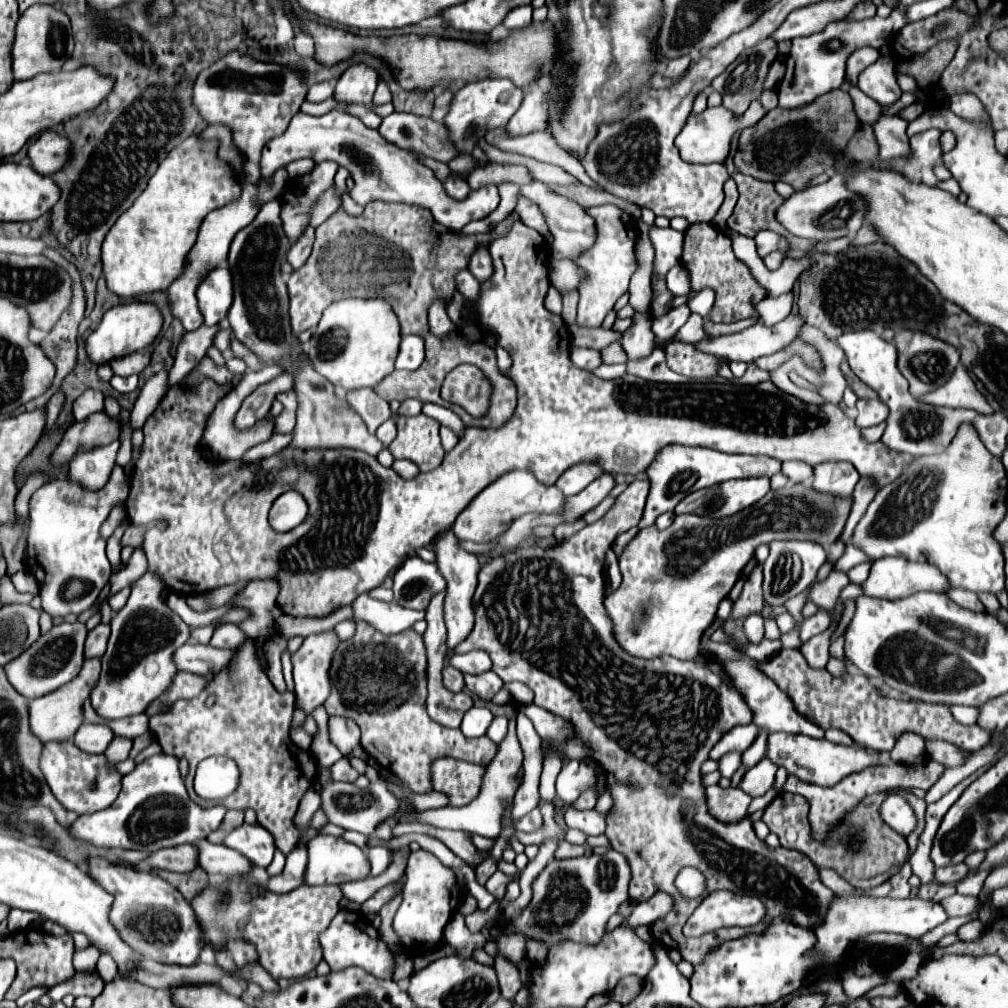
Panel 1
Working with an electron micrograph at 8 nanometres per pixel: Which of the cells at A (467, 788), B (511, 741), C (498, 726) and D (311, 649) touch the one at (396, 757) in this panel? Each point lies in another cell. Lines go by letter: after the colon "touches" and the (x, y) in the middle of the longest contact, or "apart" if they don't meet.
A: touches (450, 758)
B: touches (493, 756)
C: touches (490, 739)
D: touches (329, 674)

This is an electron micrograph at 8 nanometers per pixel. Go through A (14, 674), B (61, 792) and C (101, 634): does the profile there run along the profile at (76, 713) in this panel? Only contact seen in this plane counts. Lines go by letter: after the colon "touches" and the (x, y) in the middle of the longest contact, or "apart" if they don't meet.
A: touches (60, 686)
B: touches (57, 739)
C: touches (92, 657)

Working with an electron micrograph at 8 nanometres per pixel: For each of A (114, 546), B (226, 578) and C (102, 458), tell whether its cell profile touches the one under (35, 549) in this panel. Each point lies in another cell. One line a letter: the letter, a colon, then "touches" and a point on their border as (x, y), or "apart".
A: touches (108, 557)
B: touches (129, 489)
C: touches (88, 489)

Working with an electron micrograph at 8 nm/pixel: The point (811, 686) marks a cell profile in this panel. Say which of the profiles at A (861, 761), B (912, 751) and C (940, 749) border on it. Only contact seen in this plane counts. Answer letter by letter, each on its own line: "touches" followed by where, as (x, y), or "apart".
A: touches (869, 748)
B: touches (901, 735)
C: touches (950, 742)

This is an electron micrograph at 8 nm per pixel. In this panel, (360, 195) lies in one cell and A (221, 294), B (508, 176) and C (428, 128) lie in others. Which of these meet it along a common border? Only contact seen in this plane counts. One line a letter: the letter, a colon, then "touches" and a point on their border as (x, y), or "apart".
A: apart
B: touches (484, 186)
C: touches (398, 146)

